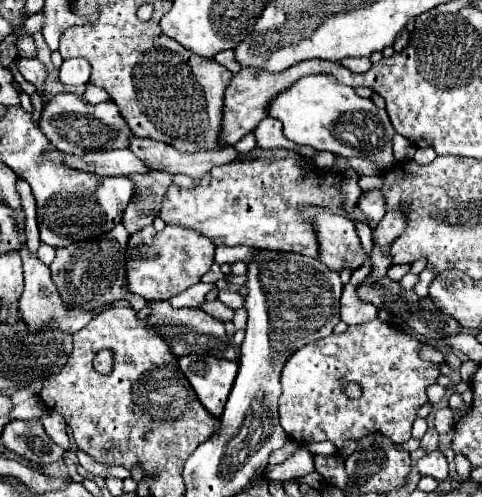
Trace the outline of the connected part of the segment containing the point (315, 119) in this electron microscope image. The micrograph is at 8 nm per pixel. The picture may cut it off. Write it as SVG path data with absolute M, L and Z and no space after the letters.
M330 75L302 77L270 103L268 115L284 123L286 139L296 145L310 145L316 151L330 151L342 157L364 157L378 163L382 171L388 171L394 165L394 127L386 109L380 109L370 99L356 95L352 87L338 83L338 79Z

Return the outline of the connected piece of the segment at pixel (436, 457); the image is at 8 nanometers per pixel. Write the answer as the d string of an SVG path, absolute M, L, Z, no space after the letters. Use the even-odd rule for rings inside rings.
M432 451L428 455L424 455L418 463L416 463L418 471L422 475L430 475L434 477L436 481L444 481L448 479L448 461L444 457L442 451Z

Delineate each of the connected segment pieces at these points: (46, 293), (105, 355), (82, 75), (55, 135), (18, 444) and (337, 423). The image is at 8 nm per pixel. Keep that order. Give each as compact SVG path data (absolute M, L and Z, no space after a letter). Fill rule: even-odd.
M22 245L18 253L20 253L22 263L24 263L24 291L22 291L22 297L18 301L18 311L20 311L22 321L30 327L30 331L58 329L58 331L74 335L80 329L84 329L88 325L88 321L94 317L94 313L68 307L64 303L64 299L58 295L58 287L54 287L54 281L50 277L50 269L38 257L32 257L26 249L26 245Z
M102 349L102 351L94 357L94 367L96 367L100 373L110 373L110 371L112 371L112 363L114 363L114 357L112 357L112 351L110 351L110 349Z
M82 57L66 59L60 67L60 83L64 85L86 85L90 79L90 63Z
M60 93L56 97L50 97L40 117L40 129L56 149L72 155L82 155L86 151L126 149L130 139L134 137L116 103L104 101L98 105L90 105L82 95L76 93Z
M30 419L30 421L10 421L2 429L2 445L34 463L48 465L58 459L62 459L64 451L58 447L42 427L40 419Z
M372 319L362 325L348 327L344 333L328 335L326 339L318 339L310 345L298 349L282 371L282 397L280 397L280 425L296 443L312 443L312 441L330 441L340 449L350 439L360 439L374 431L380 431L394 443L404 443L410 439L412 423L416 419L416 411L428 403L426 387L434 385L440 375L440 365L428 363L420 359L420 341L414 335L404 333L402 329ZM346 383L358 383L362 395L358 399L350 399L344 393Z

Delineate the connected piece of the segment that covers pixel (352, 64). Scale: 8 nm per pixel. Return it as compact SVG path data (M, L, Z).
M350 57L350 59L342 59L340 63L342 63L344 67L348 67L352 73L366 73L366 71L370 69L370 65L372 65L372 61L370 61L368 57L362 57L362 59Z

